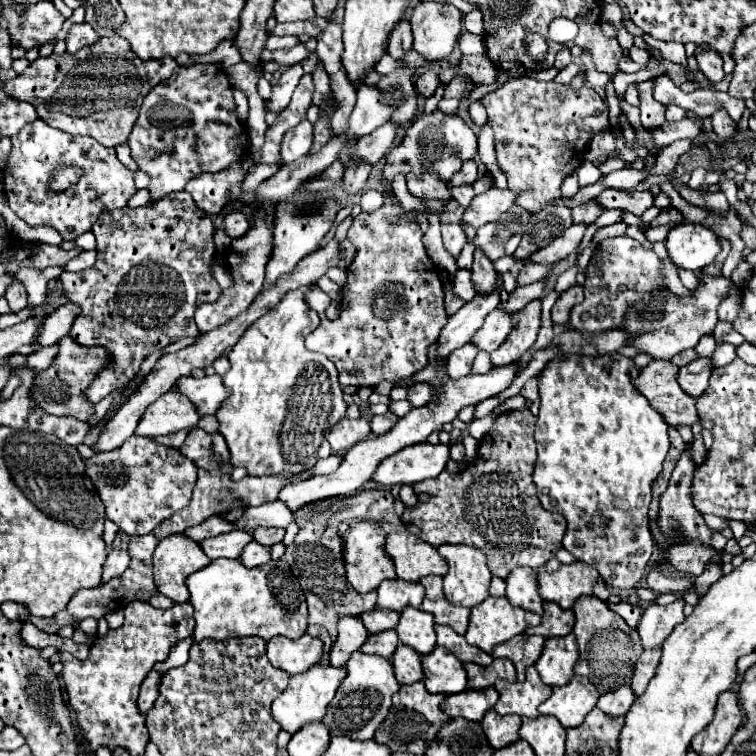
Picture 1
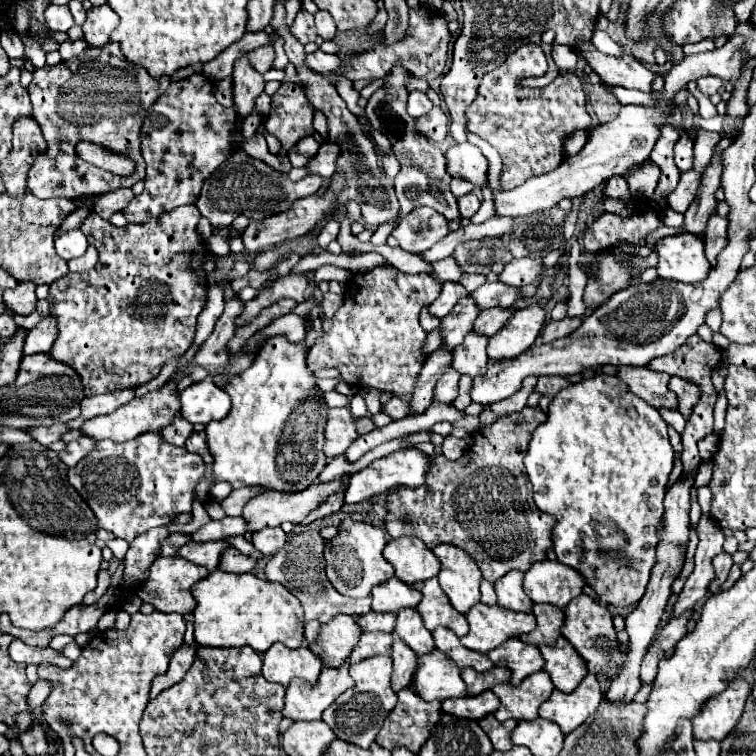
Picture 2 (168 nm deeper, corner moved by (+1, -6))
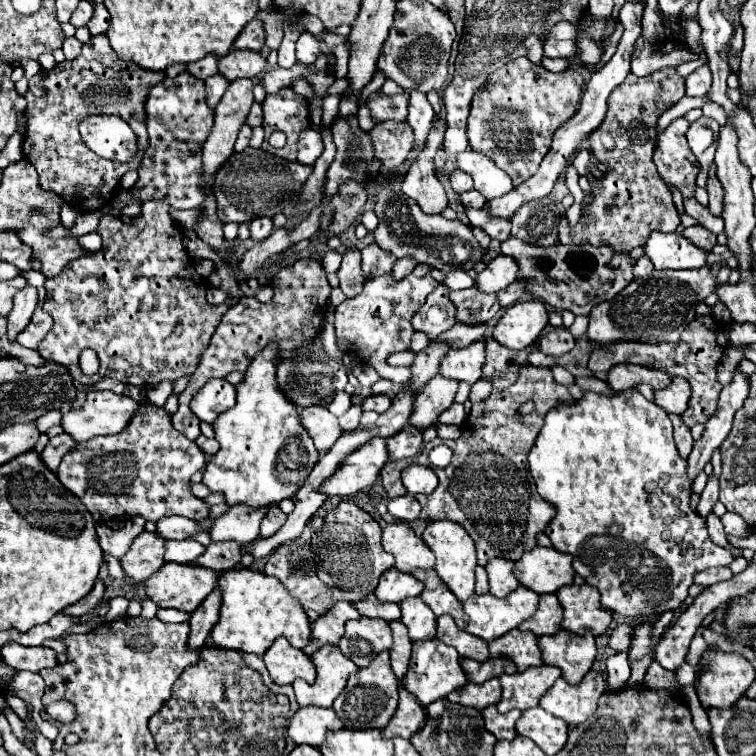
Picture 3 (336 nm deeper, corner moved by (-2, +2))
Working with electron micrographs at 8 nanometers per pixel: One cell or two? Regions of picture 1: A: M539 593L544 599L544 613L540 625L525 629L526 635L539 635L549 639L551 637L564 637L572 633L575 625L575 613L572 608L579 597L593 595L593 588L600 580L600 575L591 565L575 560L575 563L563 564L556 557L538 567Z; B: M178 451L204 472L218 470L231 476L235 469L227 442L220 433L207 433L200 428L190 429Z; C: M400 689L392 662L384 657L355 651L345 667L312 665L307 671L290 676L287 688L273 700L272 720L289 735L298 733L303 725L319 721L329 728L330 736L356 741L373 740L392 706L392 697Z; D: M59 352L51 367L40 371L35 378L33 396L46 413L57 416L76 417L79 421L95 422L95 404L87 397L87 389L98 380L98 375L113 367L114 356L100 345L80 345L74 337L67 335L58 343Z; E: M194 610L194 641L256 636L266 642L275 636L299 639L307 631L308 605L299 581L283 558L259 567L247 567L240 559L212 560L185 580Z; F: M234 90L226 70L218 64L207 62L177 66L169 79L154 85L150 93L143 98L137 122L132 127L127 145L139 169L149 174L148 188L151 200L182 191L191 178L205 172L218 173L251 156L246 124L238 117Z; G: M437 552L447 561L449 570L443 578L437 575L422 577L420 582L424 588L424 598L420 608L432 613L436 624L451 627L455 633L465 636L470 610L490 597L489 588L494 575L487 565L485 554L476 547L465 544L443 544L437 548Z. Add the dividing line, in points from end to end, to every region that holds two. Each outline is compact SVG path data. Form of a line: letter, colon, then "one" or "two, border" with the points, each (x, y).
A: two, border (544, 602), (551, 601), (562, 608), (571, 609)
B: one
C: two, border (345, 667), (344, 677), (338, 684), (326, 707), (322, 721)
D: one
E: one
F: one
G: two, border (442, 578), (441, 583), (444, 596), (452, 604), (465, 606), (470, 609)

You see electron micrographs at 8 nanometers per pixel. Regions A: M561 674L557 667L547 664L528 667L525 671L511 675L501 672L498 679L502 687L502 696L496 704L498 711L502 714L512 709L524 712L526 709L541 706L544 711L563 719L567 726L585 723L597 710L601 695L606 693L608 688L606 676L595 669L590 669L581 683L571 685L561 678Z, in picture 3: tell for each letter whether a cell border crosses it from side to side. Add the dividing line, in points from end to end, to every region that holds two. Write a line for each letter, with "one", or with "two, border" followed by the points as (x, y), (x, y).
A: two, border (560, 678), (540, 697), (539, 705)

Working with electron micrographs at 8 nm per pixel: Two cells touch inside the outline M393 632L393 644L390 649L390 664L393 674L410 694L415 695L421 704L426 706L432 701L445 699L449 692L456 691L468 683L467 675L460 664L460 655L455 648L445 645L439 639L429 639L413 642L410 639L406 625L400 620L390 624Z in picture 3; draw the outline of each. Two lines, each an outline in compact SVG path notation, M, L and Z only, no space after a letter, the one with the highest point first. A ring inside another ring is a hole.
M400 620L390 624L393 632L393 644L390 649L390 664L393 674L401 682L409 669L413 640L410 639L406 625Z
M436 638L413 642L409 669L405 678L401 680L400 686L415 695L421 704L426 706L432 701L445 699L449 696L449 692L456 691L466 683L468 683L467 675L461 668L460 655L455 648L445 645Z

